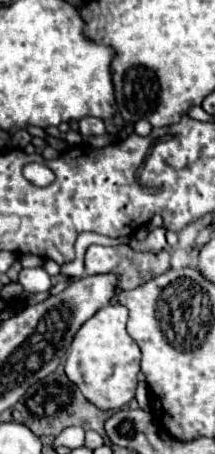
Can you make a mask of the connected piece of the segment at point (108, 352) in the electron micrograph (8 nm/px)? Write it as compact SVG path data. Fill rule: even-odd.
M112 303L108 307L102 307L94 317L90 317L80 327L80 331L76 333L76 337L74 337L74 341L68 349L68 359L66 359L66 365L64 365L68 379L72 383L76 383L80 387L82 395L100 409L120 409L134 399L138 373L140 373L140 347L128 335L126 321L128 321L128 311L126 311L124 305Z

